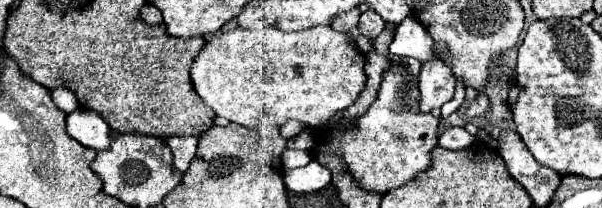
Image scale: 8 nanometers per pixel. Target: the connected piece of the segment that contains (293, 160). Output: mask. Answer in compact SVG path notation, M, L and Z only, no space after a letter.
M283 150L281 154L283 168L299 168L299 166L307 166L309 162L311 162L311 154L305 150Z

